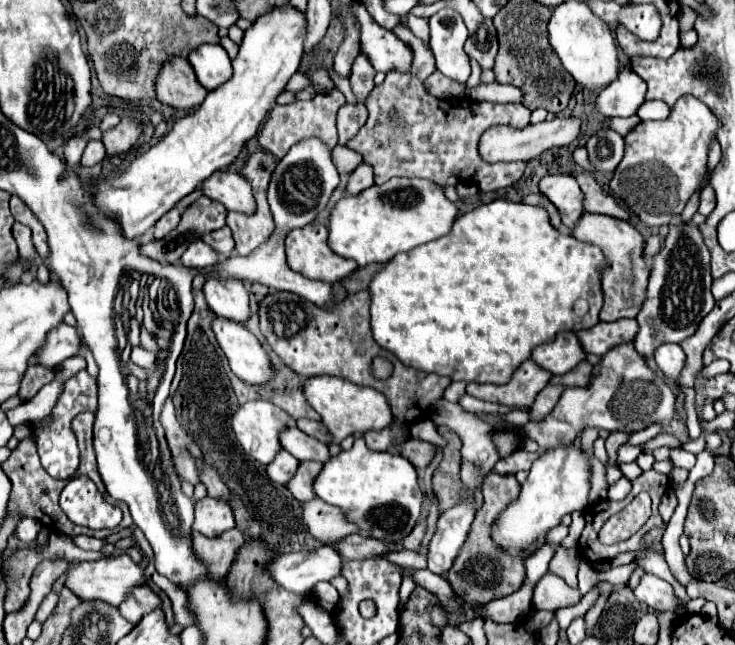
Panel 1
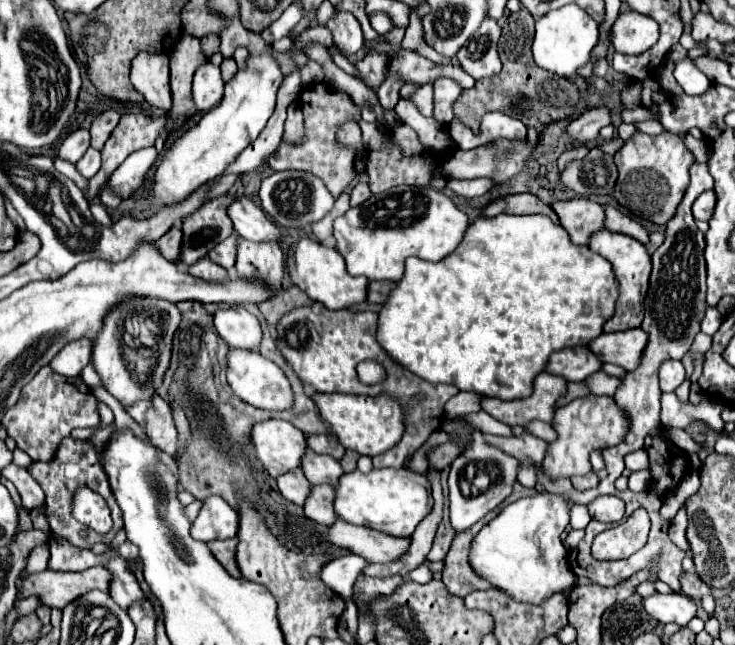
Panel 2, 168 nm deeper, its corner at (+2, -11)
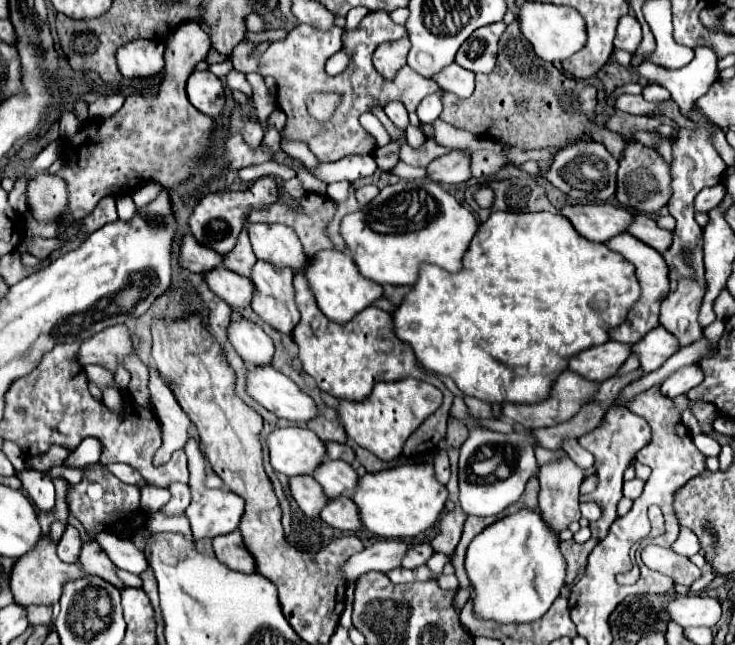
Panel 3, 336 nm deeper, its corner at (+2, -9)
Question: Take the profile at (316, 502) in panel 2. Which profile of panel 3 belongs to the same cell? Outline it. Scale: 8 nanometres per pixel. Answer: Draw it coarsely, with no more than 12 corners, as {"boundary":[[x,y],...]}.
{"boundary":[[328,499],[320,519],[340,531],[358,531],[354,503]]}

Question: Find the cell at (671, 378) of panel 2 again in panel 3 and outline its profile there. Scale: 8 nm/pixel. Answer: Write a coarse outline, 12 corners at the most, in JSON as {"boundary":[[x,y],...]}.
{"boundary":[[698,365],[676,369],[660,385],[672,399],[702,381]]}

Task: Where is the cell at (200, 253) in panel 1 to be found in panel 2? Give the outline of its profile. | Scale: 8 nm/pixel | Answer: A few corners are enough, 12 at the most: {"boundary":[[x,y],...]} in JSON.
{"boundary":[[208,257],[188,267],[192,277],[222,283],[228,271]]}

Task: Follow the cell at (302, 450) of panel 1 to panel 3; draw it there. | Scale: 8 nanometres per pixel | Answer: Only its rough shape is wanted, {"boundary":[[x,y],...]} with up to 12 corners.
{"boundary":[[324,459],[312,473],[328,497],[352,497],[358,475]]}

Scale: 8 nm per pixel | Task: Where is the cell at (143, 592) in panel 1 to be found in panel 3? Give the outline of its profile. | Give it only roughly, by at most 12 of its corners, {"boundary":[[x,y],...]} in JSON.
{"boundary":[[84,543],[80,565],[118,589],[116,565],[96,543]]}

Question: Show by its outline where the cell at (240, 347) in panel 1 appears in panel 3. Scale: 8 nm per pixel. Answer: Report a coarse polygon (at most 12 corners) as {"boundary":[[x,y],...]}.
{"boundary":[[272,365],[248,367],[246,393],[306,423],[314,401]]}

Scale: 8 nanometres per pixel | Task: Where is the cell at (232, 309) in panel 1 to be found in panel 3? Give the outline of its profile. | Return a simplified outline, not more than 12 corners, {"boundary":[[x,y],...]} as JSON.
{"boundary":[[230,321],[228,341],[246,365],[268,365],[272,339],[254,321]]}

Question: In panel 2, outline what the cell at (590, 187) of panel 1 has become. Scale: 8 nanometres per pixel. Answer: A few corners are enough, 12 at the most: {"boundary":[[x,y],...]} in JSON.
{"boundary":[[606,205],[606,229],[648,245],[648,229]]}

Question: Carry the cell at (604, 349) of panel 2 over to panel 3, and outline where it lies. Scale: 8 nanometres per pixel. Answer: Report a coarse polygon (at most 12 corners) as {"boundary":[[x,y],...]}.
{"boundary":[[656,327],[630,345],[640,369],[658,369],[678,341]]}

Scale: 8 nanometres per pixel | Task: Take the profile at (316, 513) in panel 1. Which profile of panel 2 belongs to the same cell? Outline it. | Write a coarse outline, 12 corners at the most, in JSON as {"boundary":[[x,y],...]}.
{"boundary":[[346,523],[330,527],[332,545],[372,563],[392,563],[410,539]]}

